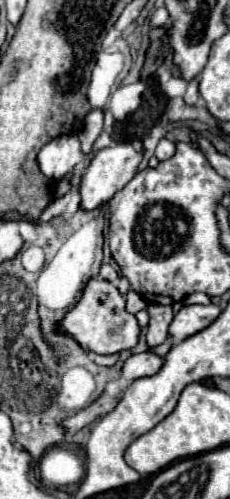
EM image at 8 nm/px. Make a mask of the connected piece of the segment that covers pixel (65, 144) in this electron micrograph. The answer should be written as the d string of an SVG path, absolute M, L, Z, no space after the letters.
M76 135L56 137L48 145L44 145L42 151L38 153L38 165L42 173L54 181L70 173L82 159L84 153L80 149L80 141Z

